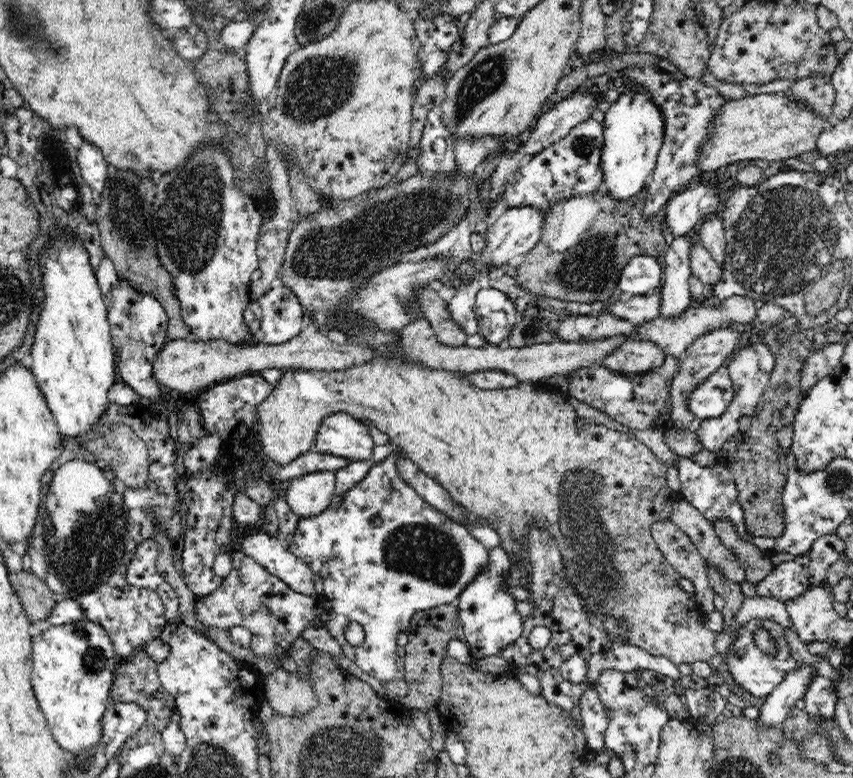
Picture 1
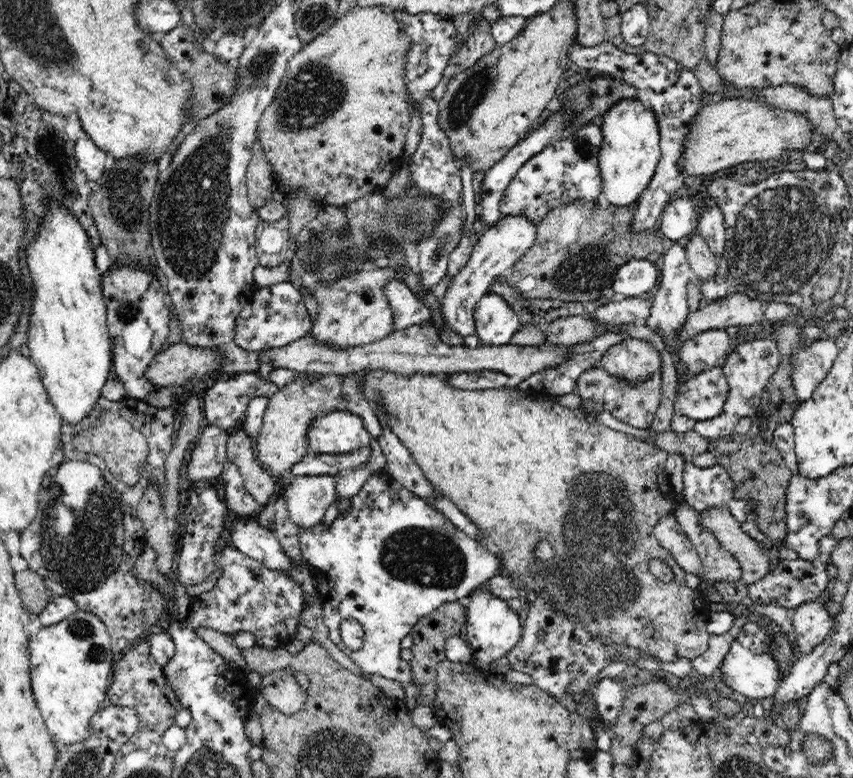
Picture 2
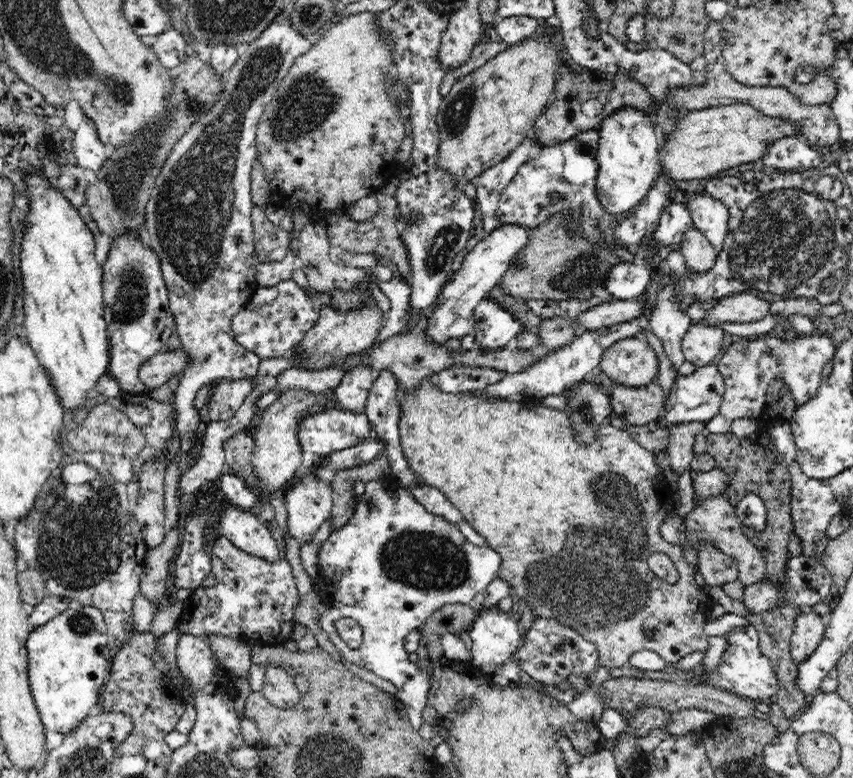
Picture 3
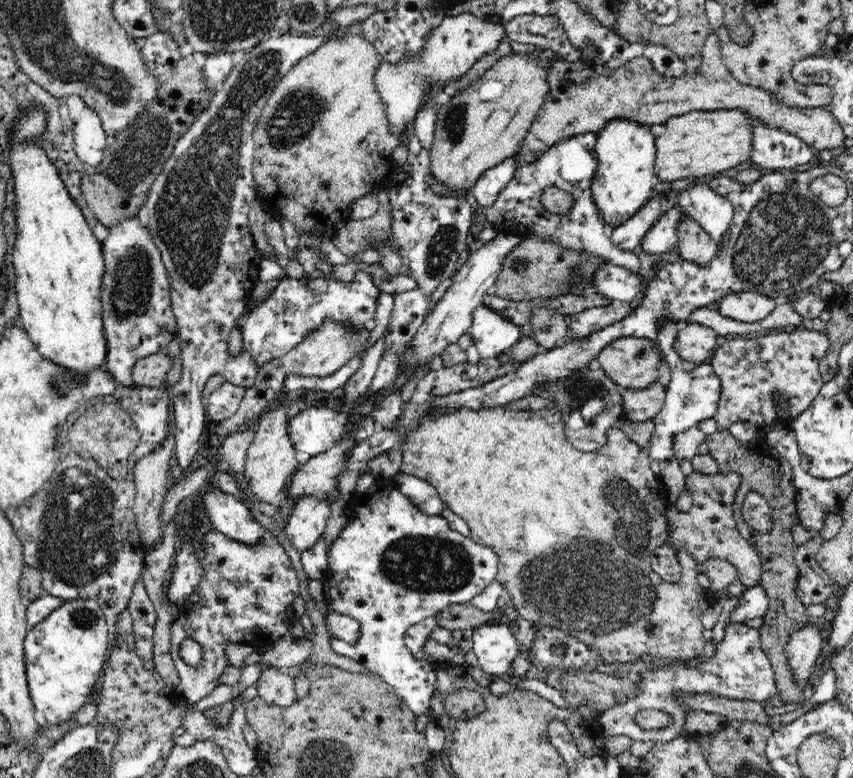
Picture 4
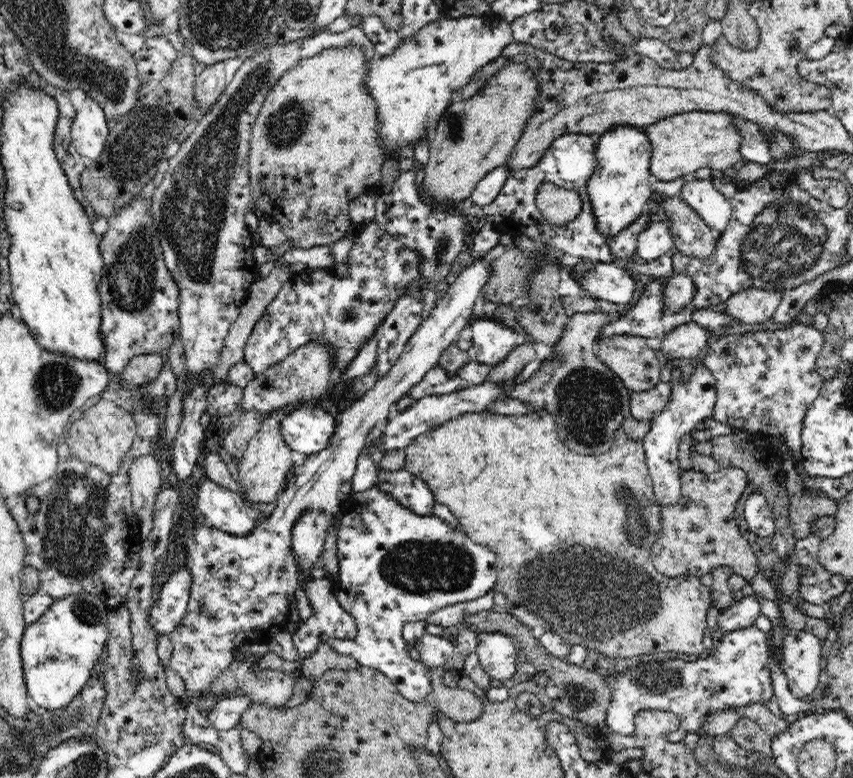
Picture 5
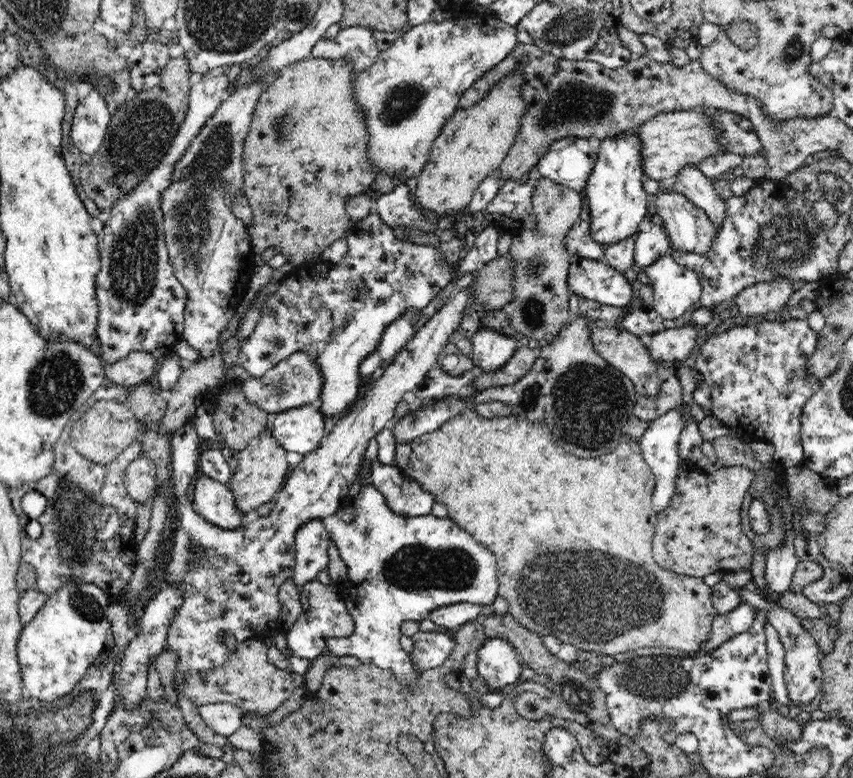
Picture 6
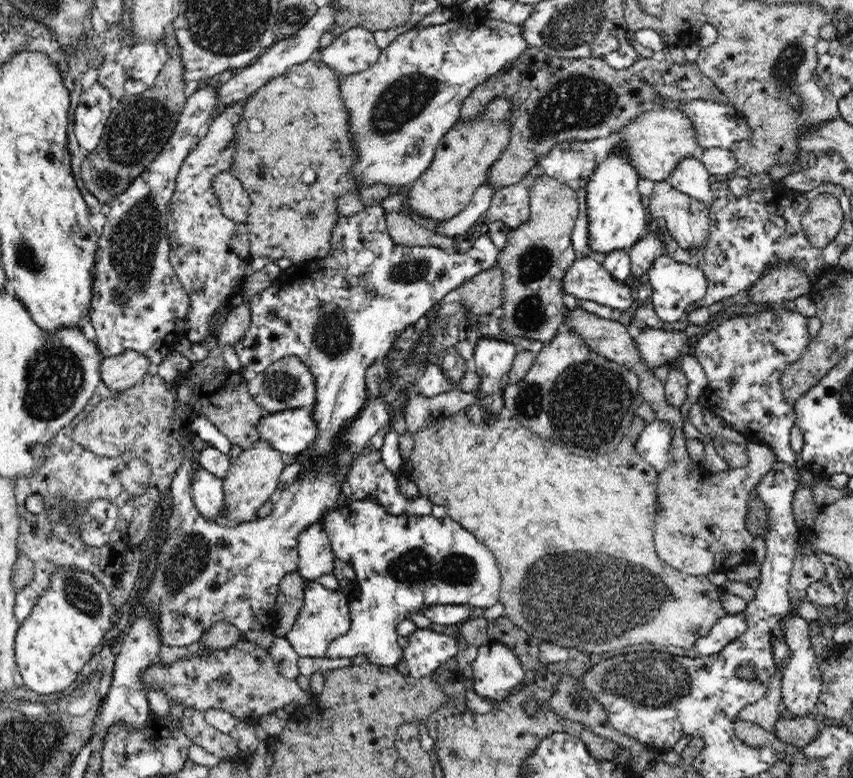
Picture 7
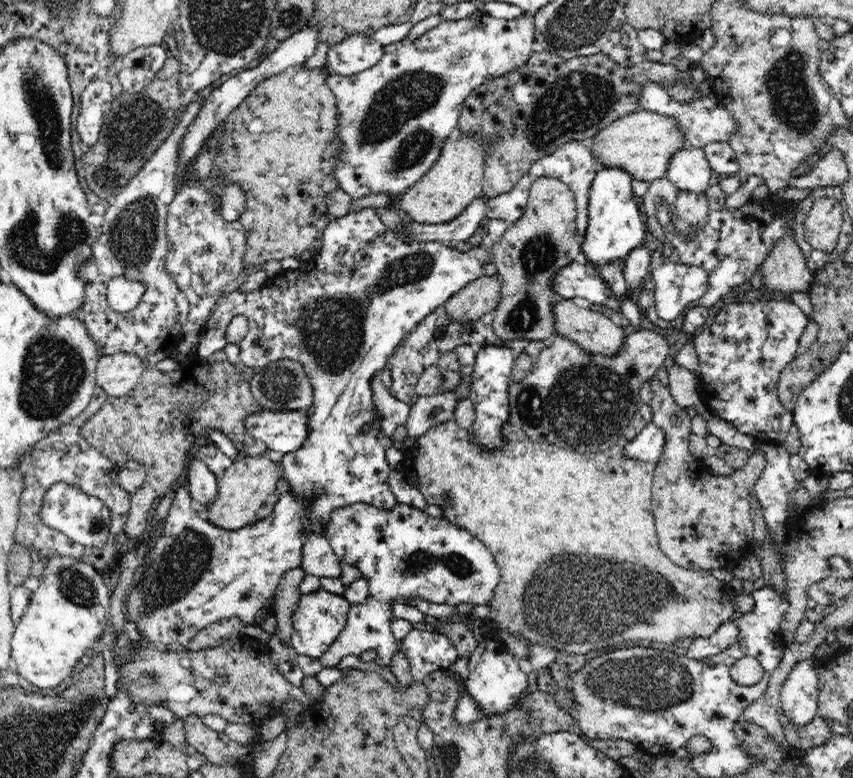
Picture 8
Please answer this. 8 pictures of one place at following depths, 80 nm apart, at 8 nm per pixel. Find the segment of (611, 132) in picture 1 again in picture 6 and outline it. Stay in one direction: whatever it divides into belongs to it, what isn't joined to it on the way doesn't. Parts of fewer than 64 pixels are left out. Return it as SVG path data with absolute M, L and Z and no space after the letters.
M619 133L616 137L601 141L595 168L588 178L585 200L590 213L590 233L597 244L607 247L636 236L638 224L651 210L651 198L642 183L646 180L643 159L640 155L641 141L637 134Z

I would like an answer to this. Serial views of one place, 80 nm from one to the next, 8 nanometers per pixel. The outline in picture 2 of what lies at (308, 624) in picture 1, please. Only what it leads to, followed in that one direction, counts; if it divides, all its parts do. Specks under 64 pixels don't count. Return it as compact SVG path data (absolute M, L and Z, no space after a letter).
M222 545L216 555L216 568L221 570L222 576L213 590L194 598L189 622L184 626L192 630L204 626L228 635L245 630L254 635L258 647L284 650L290 640L295 638L300 615L308 604L304 592L287 572L270 570L234 546Z

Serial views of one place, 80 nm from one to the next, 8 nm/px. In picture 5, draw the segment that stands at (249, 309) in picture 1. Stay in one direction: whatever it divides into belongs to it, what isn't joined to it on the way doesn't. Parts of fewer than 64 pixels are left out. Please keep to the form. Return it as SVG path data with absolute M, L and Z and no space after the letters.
M374 220L364 222L362 228L356 232L354 245L346 263L349 266L348 278L337 277L332 268L308 268L304 274L291 273L274 300L266 307L264 314L256 321L244 348L244 361L252 367L254 376L268 370L276 361L310 341L330 345L330 349L334 351L334 359L338 363L338 374L342 374L365 342L371 339L388 313L391 313L395 302L404 294L420 296L420 285L417 281L421 278L419 264L423 260L419 258L419 254L404 247L395 237L382 230Z

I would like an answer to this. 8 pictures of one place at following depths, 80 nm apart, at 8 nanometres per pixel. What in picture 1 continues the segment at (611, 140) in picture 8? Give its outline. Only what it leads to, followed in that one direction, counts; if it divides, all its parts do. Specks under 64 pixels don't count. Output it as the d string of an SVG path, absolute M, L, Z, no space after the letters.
M763 93L748 95L742 100L730 100L721 106L713 121L711 138L700 149L700 172L718 172L722 167L733 165L742 160L768 160L769 163L778 160L788 160L800 154L814 151L820 134L834 121L821 118L811 106L804 102L793 102L785 93Z

